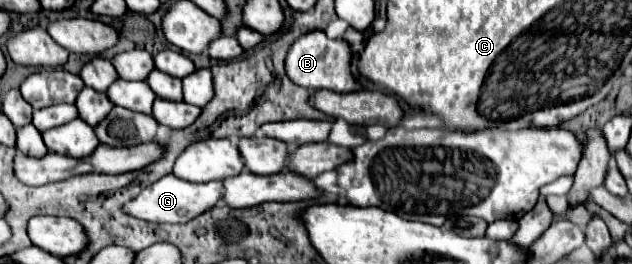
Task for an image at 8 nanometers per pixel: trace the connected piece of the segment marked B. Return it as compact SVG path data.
M315 29L299 39L293 41L293 45L287 51L285 59L285 73L287 77L305 89L331 89L337 93L347 93L347 91L357 91L359 85L355 83L351 75L351 53L349 45L341 39L329 39L323 31Z

